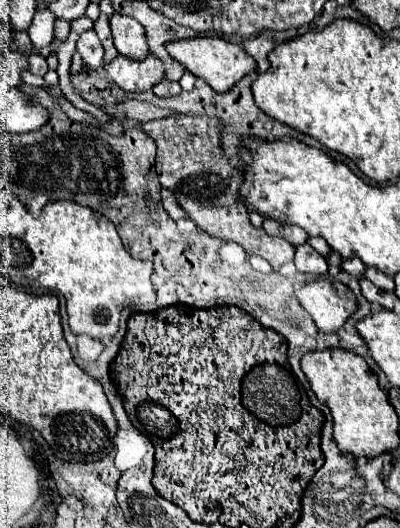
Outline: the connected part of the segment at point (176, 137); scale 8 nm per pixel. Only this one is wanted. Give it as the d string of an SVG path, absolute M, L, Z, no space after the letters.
M175 116L143 122L141 128L151 134L157 142L157 174L163 188L171 190L187 212L187 216L197 224L199 230L207 232L213 238L235 242L251 256L265 258L275 272L283 264L293 262L295 246L285 238L273 238L265 230L257 230L249 222L245 206L237 202L237 190L241 184L241 172L233 170L229 160L219 150L219 122L211 118L193 118L193 116Z

